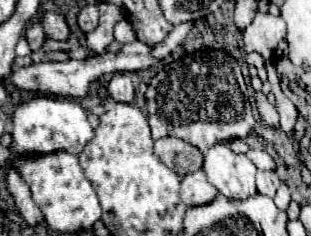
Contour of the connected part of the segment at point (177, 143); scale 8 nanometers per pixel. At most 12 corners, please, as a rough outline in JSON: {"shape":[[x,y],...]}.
{"shape":[[167,136],[155,154],[179,176],[203,166],[195,146]]}

